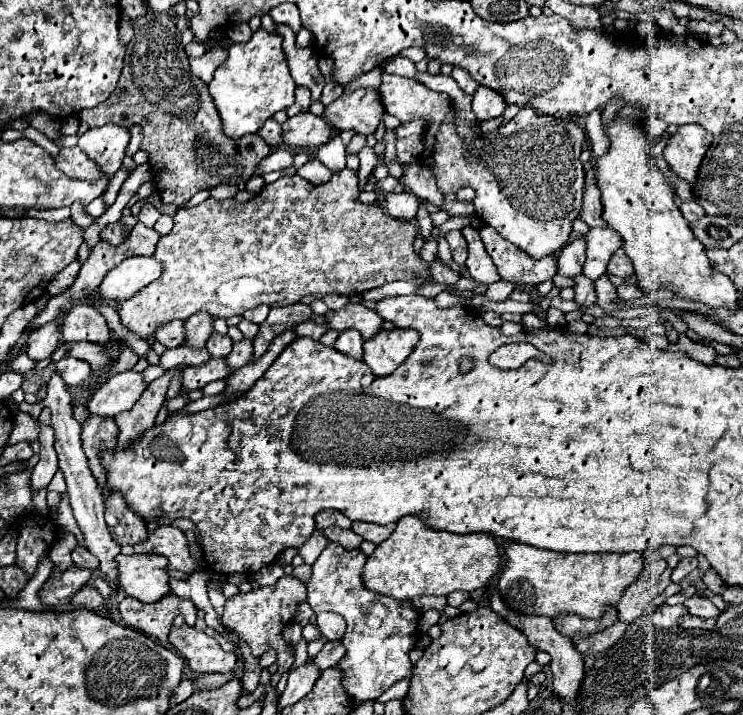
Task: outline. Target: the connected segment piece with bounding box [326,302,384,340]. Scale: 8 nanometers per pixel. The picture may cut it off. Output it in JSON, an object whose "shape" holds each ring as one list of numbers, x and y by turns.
{"shape":[[348,302,344,308,328,312,328,328,334,328,338,332,344,332,348,328,356,328,364,340,370,340,382,330,384,320,364,304,352,304]]}

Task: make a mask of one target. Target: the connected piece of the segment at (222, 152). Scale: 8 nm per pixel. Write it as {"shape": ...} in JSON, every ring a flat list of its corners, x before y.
{"shape":[[148,10,138,16,132,26,134,38,126,46,124,70,116,90,106,102,82,110,78,120,90,128,104,124,140,124,144,132,140,148,150,156,152,182,160,190,162,204,180,206,200,190,210,190,218,184,246,182,258,162,270,154,270,146,260,136,256,136,256,144,254,136,252,142,248,142,246,136,246,144,238,144,222,132,208,86,196,86,198,80,190,72,180,32,168,12]]}

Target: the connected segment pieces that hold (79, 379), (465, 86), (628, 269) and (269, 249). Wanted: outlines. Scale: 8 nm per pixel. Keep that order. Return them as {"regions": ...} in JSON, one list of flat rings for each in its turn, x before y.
{"regions":[[[62,358,60,362,56,362,56,370,62,372,62,380,68,386,82,386,92,374,90,364,78,358]],[[454,68,454,70,452,70,452,78,454,78,454,80,458,82,458,86,460,86,462,90,466,90,468,94,474,94,474,88,478,88,478,82,472,80,470,72,466,72,464,68]],[[620,248,620,250,612,256,612,260,610,260,610,264,608,264,608,274,614,274,614,276,624,278,624,276,630,276,632,272,634,272,634,264,632,264,632,260,626,256,624,248]],[[346,166,340,172,336,172,330,182,320,184,320,186,302,180,302,176,298,176,298,174,294,174,294,176,280,176,276,182,266,184,252,200,242,202,242,204,236,202,236,200,222,200,222,202,218,202,214,198,208,198,208,200,204,200,202,204,198,204,194,208,180,208,174,214,174,228,172,228,172,232,160,238,160,242,156,246,156,252,154,252,154,258,162,262,162,276,158,280,154,280,152,284,148,284,146,288,142,288,142,292,138,292,134,298,118,304,118,314,120,314,122,324,128,326,130,330,134,330,140,338,148,340,148,338,154,336,154,328,160,322,170,322,174,318,184,320,184,318,190,318,196,312,208,312,212,318,230,318,230,316,236,316,236,314,242,316,246,310,256,308,258,304,268,304,272,308,274,306,290,306,294,302,300,302,308,294,324,296,324,294,336,292,336,294,344,294,344,296,356,296,356,294,362,294,366,290,378,288,384,282,394,282,394,280,406,280,406,282,412,282,412,284,418,284,418,286,422,286,424,282,428,282,430,280,428,266,412,250,414,240,420,238,418,226,414,222,410,222,410,220,396,220,396,218,384,214,378,204,358,202,358,194,360,194,358,172,350,170]]]}

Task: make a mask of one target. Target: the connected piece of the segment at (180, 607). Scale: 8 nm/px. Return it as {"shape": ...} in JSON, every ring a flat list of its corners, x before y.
{"shape":[[172,592,152,604,142,604,142,602,126,596,120,602,120,614,128,626,138,628,150,636,156,636,158,640,168,638,170,626,178,614,184,616,188,626,194,626,194,622,196,622,194,602,180,598]]}

